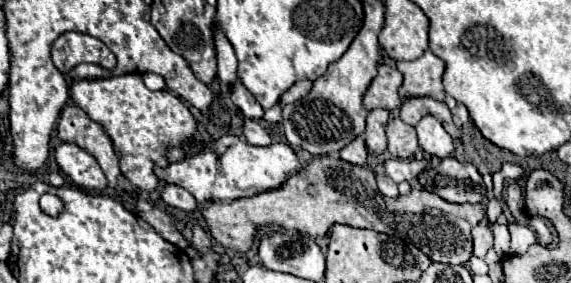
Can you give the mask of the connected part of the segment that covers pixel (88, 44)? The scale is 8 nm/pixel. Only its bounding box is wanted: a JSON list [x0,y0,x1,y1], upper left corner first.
[51,32,115,72]

